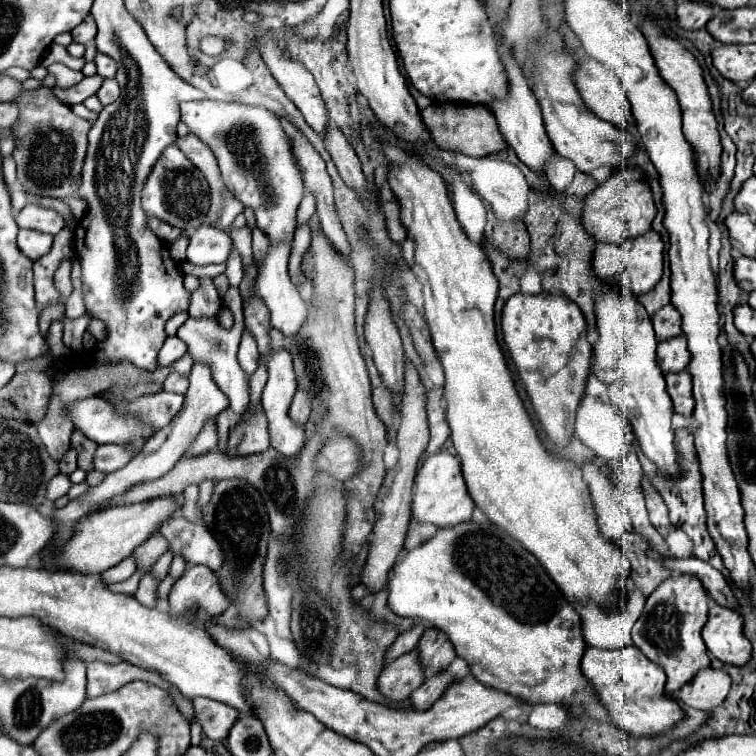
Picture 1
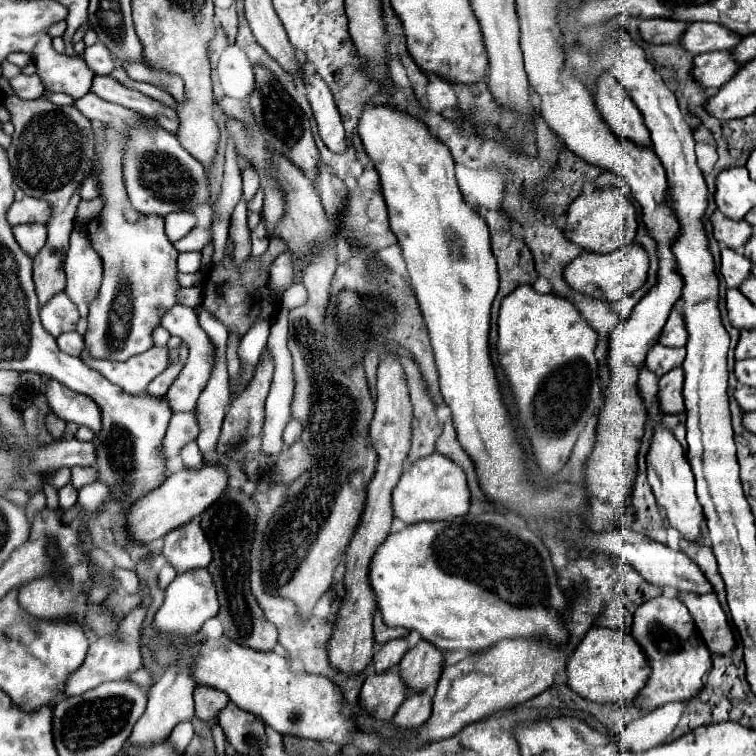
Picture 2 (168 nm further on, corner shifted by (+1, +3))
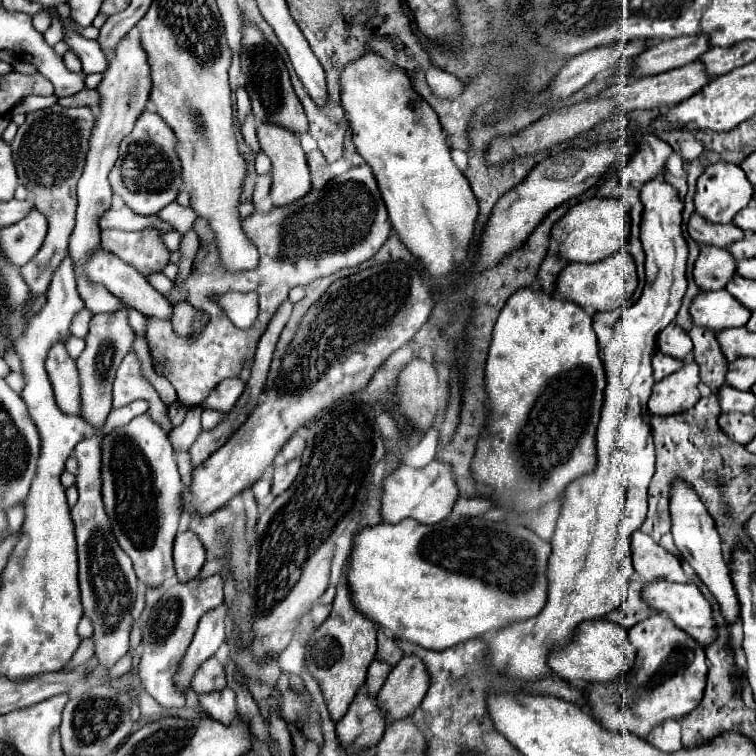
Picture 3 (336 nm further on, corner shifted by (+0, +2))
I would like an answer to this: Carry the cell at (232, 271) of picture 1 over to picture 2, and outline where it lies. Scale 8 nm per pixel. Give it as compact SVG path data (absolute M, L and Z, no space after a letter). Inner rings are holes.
M240 200L232 212L230 238L234 242L236 262L246 260L246 256L250 256L250 228L246 224L246 200Z

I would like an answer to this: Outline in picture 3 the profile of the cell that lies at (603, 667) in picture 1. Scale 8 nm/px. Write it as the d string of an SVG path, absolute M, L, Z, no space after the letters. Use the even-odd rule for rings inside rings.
M609 619L585 621L577 627L573 641L561 649L555 649L549 657L549 667L567 683L591 685L613 683L623 673L631 671L635 663L635 647L627 639L627 631Z

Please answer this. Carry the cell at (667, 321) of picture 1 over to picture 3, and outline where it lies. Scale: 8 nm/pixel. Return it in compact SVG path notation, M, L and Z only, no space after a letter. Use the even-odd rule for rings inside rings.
M675 323L659 333L657 345L661 353L677 359L685 359L685 355L693 351L693 341L689 341L689 335Z

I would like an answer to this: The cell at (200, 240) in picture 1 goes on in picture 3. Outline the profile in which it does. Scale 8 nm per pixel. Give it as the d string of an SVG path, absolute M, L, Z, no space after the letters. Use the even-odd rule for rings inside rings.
M169 231L169 233L163 235L163 241L165 241L169 251L179 251L181 249L181 239L183 239L183 235L179 231Z

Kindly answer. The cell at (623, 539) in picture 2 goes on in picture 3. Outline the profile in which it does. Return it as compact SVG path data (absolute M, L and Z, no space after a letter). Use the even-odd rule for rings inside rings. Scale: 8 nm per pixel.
M635 531L631 537L631 557L635 555L635 571L647 581L675 581L685 583L685 571L679 557L657 545L649 535Z

